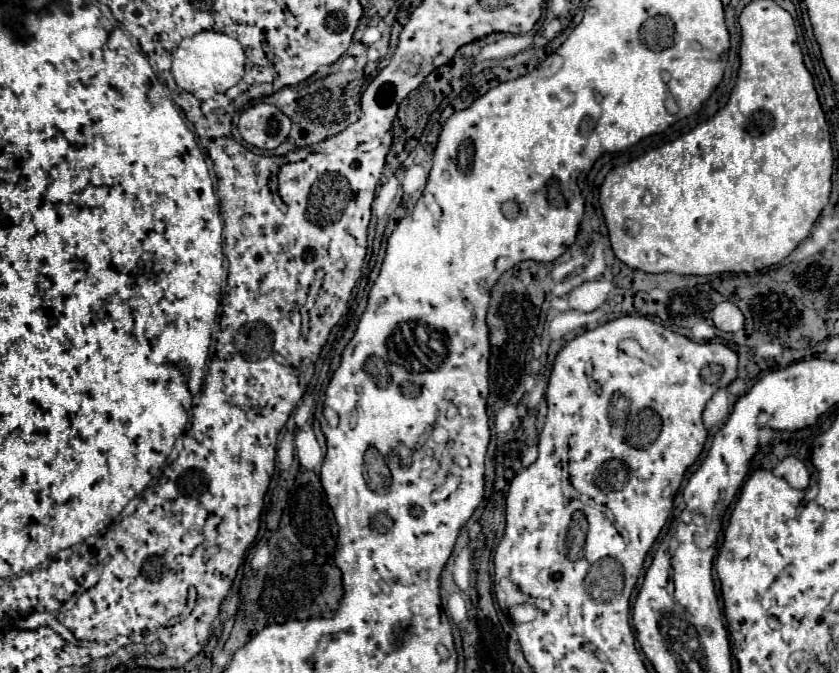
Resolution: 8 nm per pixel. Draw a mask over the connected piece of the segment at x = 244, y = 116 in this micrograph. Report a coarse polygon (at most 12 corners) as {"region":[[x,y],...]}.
{"region":[[275,105],[241,113],[237,129],[249,145],[275,149],[291,121]]}

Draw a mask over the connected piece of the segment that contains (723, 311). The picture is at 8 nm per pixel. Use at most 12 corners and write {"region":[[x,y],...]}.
{"region":[[733,303],[713,309],[717,329],[733,333],[743,329],[743,313]]}

